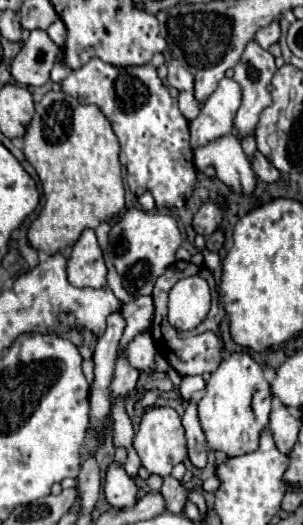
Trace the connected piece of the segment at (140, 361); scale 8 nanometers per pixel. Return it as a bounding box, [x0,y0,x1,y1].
[126,332,156,374]

